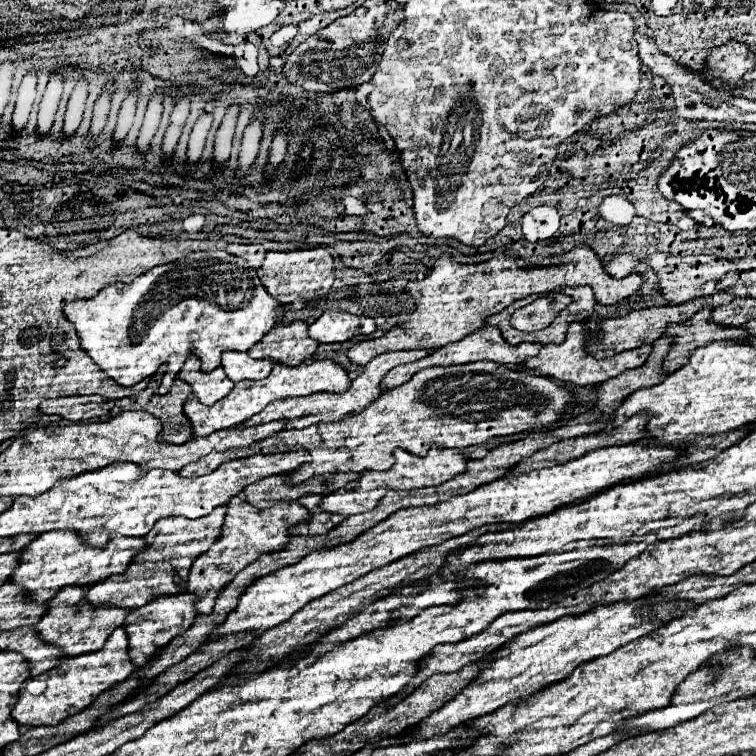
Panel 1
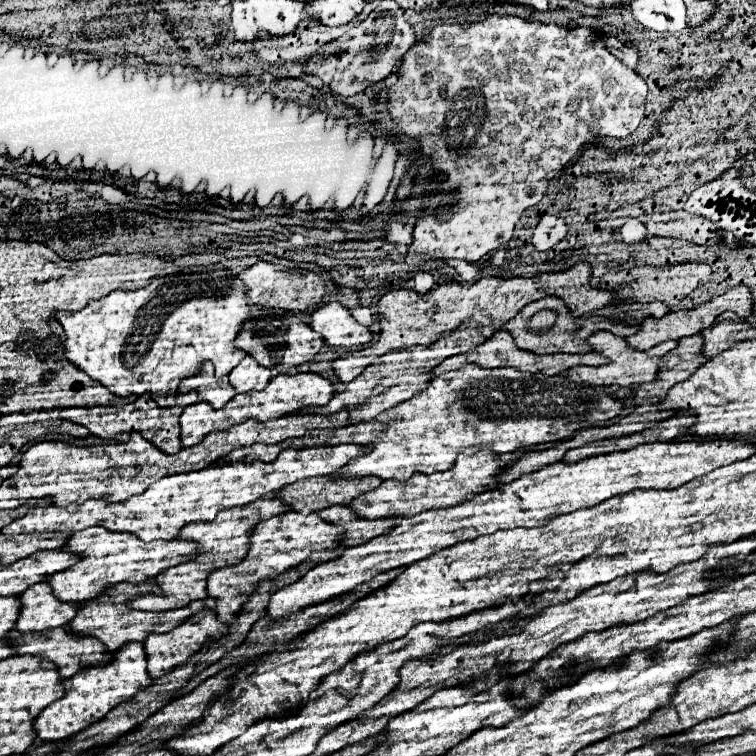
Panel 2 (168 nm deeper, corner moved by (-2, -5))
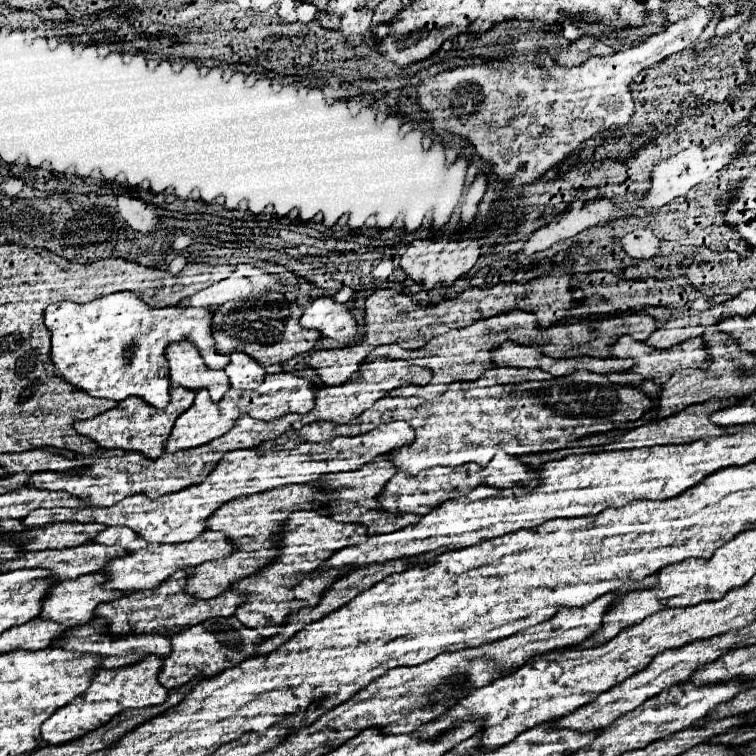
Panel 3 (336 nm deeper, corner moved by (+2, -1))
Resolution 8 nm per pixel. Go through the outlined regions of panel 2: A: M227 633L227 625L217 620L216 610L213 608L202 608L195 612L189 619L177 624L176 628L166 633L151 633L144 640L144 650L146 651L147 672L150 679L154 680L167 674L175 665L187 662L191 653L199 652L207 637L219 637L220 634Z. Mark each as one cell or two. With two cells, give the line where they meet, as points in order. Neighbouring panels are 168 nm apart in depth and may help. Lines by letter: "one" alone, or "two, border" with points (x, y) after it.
A: one

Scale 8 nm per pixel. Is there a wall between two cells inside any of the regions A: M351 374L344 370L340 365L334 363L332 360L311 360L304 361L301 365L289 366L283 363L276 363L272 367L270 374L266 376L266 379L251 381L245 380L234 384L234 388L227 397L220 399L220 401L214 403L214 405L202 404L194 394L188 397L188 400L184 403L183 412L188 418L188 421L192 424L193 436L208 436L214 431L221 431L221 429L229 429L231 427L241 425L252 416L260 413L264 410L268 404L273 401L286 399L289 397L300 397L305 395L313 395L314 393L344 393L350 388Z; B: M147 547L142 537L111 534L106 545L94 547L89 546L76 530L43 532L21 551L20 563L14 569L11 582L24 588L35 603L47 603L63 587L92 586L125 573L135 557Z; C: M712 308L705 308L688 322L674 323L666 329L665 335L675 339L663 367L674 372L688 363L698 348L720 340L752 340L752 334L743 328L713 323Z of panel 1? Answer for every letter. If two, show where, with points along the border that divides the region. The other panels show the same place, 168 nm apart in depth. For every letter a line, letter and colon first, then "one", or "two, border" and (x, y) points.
A: one
B: one
C: one

